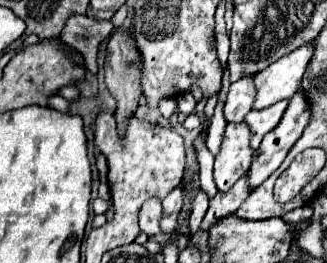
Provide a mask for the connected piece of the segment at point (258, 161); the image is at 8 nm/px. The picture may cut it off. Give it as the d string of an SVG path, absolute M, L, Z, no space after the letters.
M298 91L290 99L282 115L282 121L270 133L264 135L258 151L254 151L252 155L252 165L248 169L250 189L262 185L280 167L280 163L288 155L288 149L302 135L302 129L306 127L308 119L310 119L310 109L306 109L306 99L302 97L302 91Z

